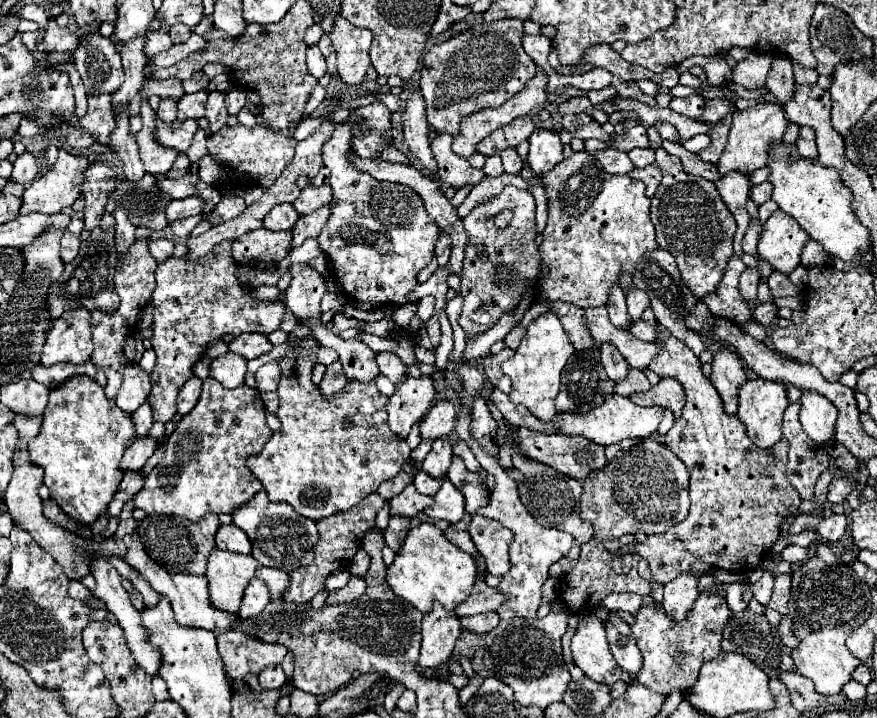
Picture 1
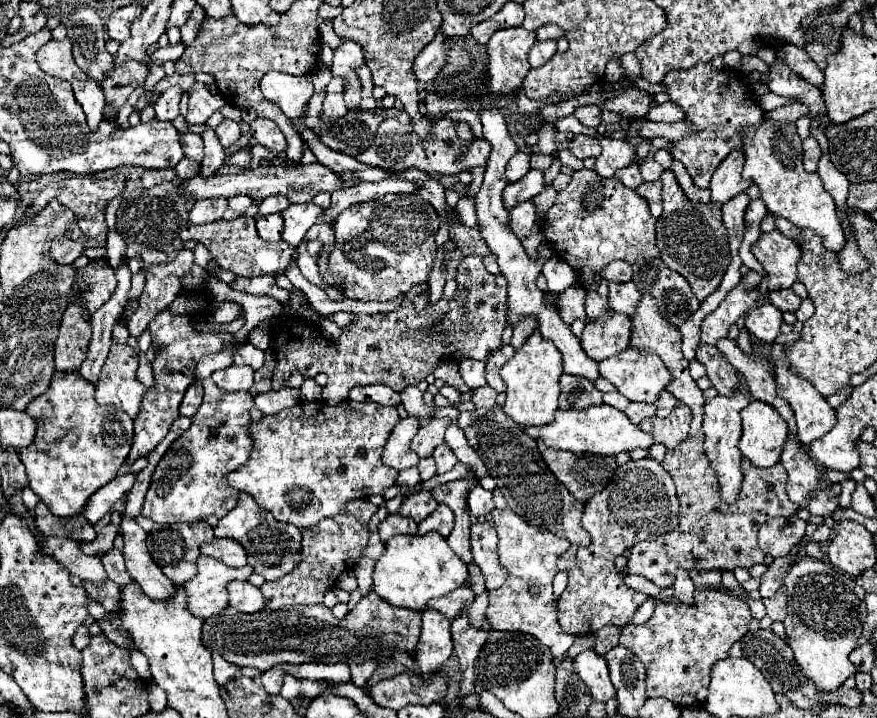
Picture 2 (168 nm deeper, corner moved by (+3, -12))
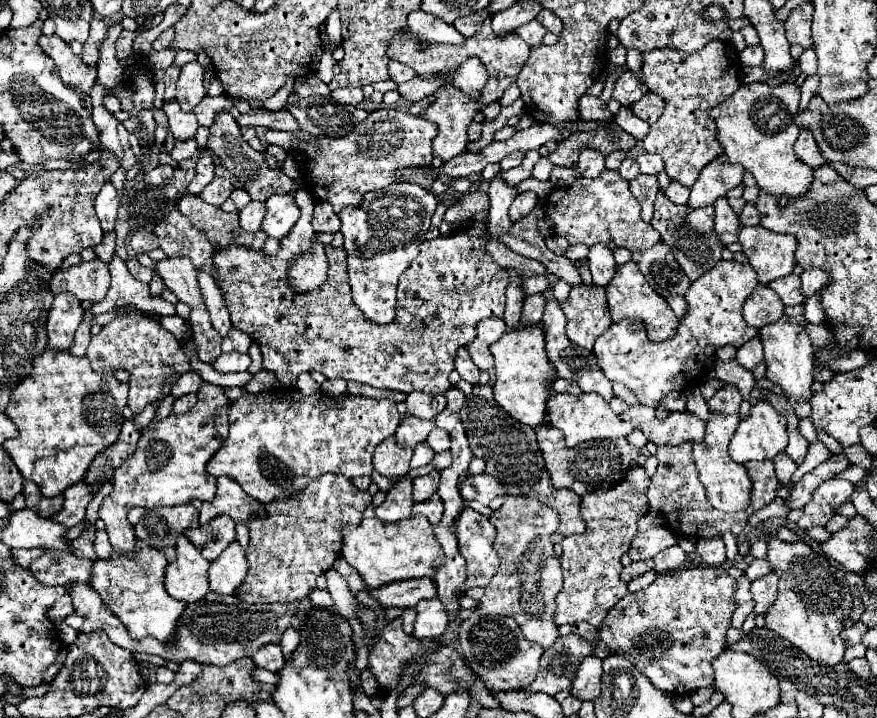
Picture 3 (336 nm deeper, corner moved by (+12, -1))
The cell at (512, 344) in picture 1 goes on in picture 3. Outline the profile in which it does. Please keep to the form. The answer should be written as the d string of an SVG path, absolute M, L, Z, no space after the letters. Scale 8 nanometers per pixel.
M540 293L536 295L528 295L524 299L524 307L522 307L522 323L524 325L532 325L532 323L540 323L542 319L542 311L544 311L544 297Z

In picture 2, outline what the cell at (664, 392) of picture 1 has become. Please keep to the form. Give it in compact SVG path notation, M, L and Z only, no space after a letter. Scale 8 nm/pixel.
M679 404L669 418L649 418L641 428L653 436L655 444L663 444L665 448L675 448L689 436L691 412L683 404Z

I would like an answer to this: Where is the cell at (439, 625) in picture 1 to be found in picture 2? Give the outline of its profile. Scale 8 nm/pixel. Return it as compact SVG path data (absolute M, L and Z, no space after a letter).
M427 608L423 612L421 638L415 650L415 660L423 676L435 674L453 654L453 640L449 636L449 624L451 620L447 620L441 612L433 608Z

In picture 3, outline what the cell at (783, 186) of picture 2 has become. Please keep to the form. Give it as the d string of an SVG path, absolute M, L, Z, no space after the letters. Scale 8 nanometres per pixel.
M750 83L742 85L730 99L710 111L718 125L716 137L722 143L728 159L750 171L760 191L776 195L782 201L808 193L814 177L814 169L804 165L792 149L794 141L798 139L798 125L794 123L798 101L800 87L796 83Z

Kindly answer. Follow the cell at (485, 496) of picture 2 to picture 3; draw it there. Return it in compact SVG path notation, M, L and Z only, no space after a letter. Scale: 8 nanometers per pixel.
M470 475L460 489L462 497L466 501L480 501L480 503L490 503L496 495L504 495L504 485L496 481L494 477L488 475Z

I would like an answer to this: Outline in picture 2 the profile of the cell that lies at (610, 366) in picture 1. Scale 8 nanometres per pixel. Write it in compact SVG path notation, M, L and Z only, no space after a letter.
M607 392L607 394L603 396L603 402L609 404L609 406L615 406L615 408L619 408L619 410L625 410L625 408L629 406L629 400L627 400L623 394L619 394L619 392Z

